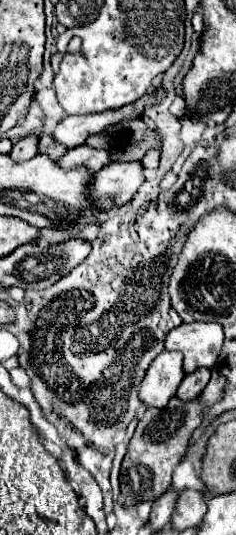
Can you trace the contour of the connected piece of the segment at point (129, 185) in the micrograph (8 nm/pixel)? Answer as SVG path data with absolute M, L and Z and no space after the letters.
M139 161L109 163L93 175L87 197L95 209L109 211L129 203L143 181L145 175Z

